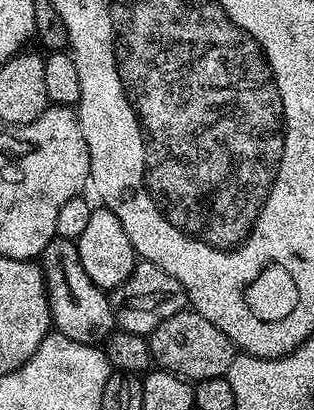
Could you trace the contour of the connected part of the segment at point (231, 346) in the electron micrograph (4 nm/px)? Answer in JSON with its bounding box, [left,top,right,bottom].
[149,311,237,383]

